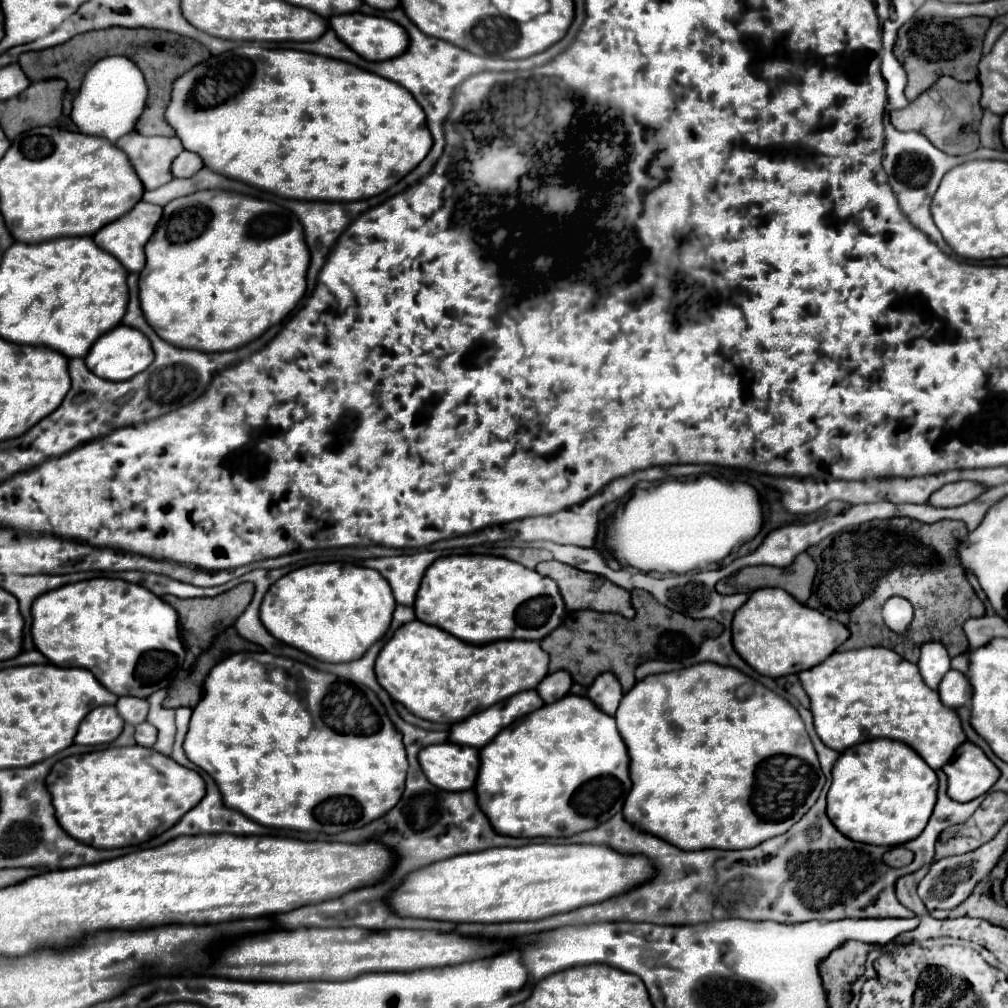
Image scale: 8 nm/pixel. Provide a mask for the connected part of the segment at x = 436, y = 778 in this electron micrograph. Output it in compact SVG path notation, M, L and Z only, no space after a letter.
M451 742L433 744L433 746L425 746L419 752L419 764L421 764L427 780L433 786L445 788L447 792L471 790L475 786L477 772L479 772L479 750L477 748L461 748L459 744L451 744Z

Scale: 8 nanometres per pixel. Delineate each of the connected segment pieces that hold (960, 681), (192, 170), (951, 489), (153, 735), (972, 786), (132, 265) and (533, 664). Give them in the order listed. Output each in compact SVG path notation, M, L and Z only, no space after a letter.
M949 670L945 674L937 692L939 692L941 702L953 710L967 706L971 702L971 684L969 684L967 676L957 670Z
M181 152L173 164L171 164L171 174L173 178L191 178L193 174L197 174L203 168L203 160L193 154L193 152Z
M953 482L953 484L947 484L947 486L939 488L937 492L933 492L929 496L927 504L935 506L935 508L961 506L965 502L975 500L983 490L987 490L987 488L981 484L975 484L975 482Z
M149 722L137 724L135 726L135 740L139 746L153 746L157 740L157 728L151 726Z
M963 742L943 772L949 784L947 794L955 802L969 802L985 794L999 778L999 768L973 742Z
M139 200L125 216L121 216L121 218L117 218L115 222L103 226L103 228L93 236L93 242L95 242L101 250L105 250L105 252L109 252L111 256L115 256L127 272L141 272L141 268L145 266L143 246L145 246L145 242L149 240L149 236L153 234L157 222L161 220L161 214L163 214L163 208L161 208L161 206L155 206L155 204L149 204L149 202Z
M413 620L395 630L393 638L381 648L375 674L389 696L403 704L411 714L453 724L473 712L485 710L517 692L533 690L547 676L549 656L533 640L497 640L475 646L457 640L437 626Z

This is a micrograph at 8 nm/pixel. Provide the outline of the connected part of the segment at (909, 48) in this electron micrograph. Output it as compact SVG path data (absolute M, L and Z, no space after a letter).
M971 16L971 18L917 18L901 26L897 42L895 42L895 56L903 64L907 72L907 88L905 96L915 100L921 92L925 92L937 78L949 74L961 82L969 82L977 78L977 64L981 60L983 38L989 28L991 20L985 16Z

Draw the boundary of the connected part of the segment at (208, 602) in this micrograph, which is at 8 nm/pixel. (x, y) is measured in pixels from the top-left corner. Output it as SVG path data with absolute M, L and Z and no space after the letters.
M245 582L239 584L235 588L231 588L225 594L219 594L215 598L177 598L177 596L163 596L163 600L167 604L171 604L177 612L179 612L179 622L181 622L181 630L183 630L183 642L185 642L185 650L187 650L187 658L185 658L185 668L189 668L197 656L201 652L205 652L209 648L209 644L213 642L213 638L225 630L229 624L233 626L233 622L245 612L245 608L249 606L253 598L253 584Z

